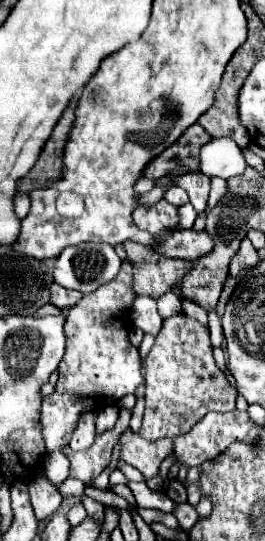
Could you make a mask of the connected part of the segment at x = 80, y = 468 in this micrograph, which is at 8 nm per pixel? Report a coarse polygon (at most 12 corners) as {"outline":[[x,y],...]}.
{"outline":[[120,409],[116,425],[100,433],[90,449],[60,451],[70,477],[86,485],[112,461],[112,447],[128,429],[130,411]]}

